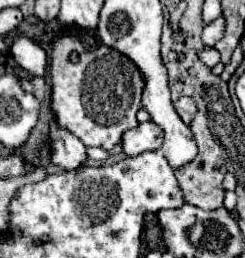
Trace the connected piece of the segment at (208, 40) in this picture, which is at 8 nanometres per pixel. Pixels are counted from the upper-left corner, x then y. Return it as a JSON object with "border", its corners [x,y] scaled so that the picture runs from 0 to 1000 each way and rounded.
{"border":[[[894,66],[886,81],[869,81],[829,112],[829,167],[845,182],[869,182],[902,143],[910,143],[910,66]]]}

